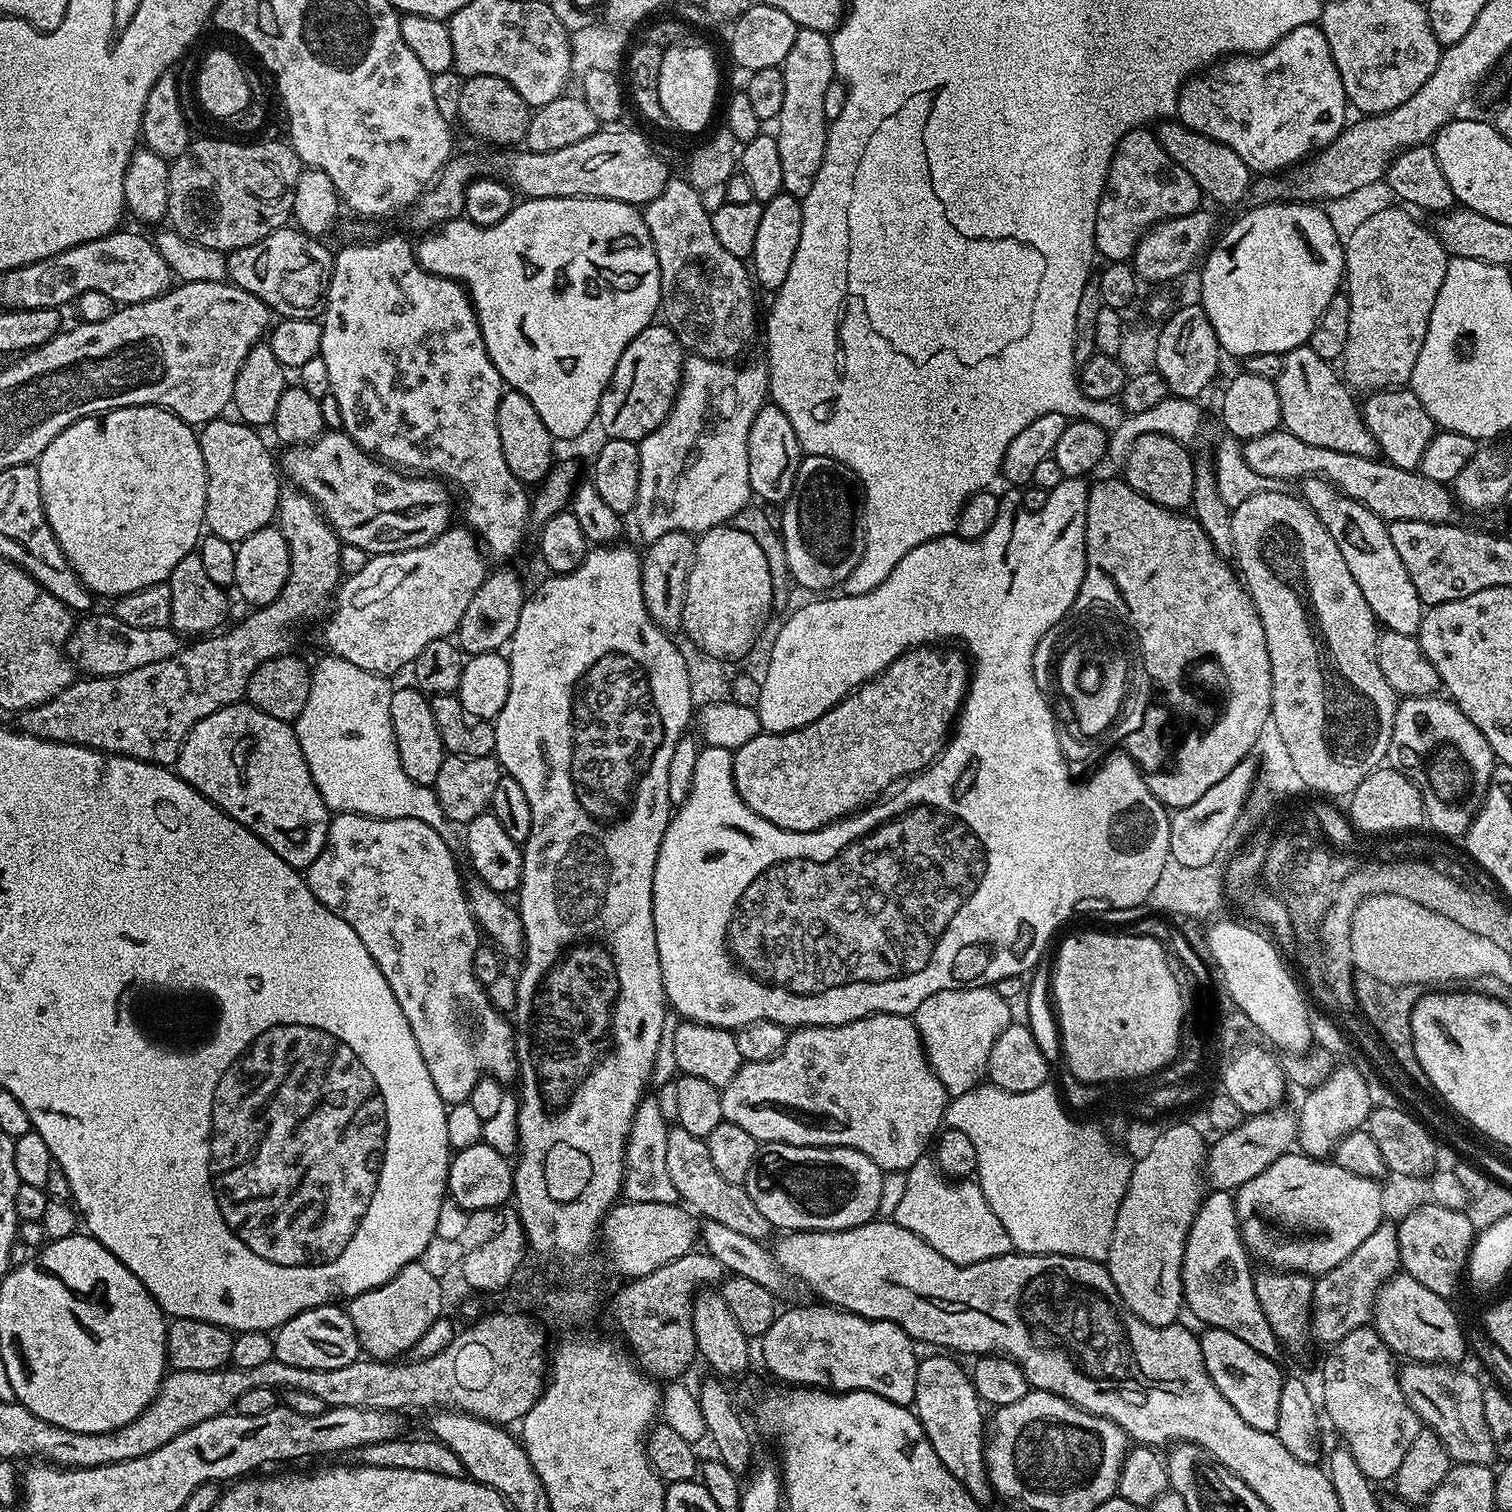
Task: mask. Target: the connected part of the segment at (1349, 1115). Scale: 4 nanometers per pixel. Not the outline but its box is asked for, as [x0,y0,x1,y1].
[1298,1063,1374,1158]

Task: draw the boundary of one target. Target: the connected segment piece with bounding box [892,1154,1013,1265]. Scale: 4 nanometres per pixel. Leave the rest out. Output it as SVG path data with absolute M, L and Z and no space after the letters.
M928 1154L908 1168L906 1178L906 1190L892 1217L893 1223L902 1226L903 1229L911 1228L911 1200L933 1200L930 1208L919 1212L918 1220L916 1224L913 1223L912 1228L948 1261L958 1265L970 1265L974 1262L988 1261L992 1257L1002 1257L1013 1251L1010 1236L986 1202L979 1183L947 1178L935 1159Z

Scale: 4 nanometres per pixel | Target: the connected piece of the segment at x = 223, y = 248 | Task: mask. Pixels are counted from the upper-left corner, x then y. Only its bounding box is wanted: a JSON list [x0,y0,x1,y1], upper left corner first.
[167,138,296,254]

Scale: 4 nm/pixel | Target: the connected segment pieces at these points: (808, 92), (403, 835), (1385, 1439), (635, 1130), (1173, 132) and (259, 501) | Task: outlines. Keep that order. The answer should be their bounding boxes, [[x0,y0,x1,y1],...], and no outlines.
[[774,29,836,198],[306,812,518,1106],[1323,1326,1422,1481],[623,1095,679,1204],[1155,122,1254,204],[198,418,282,545]]

